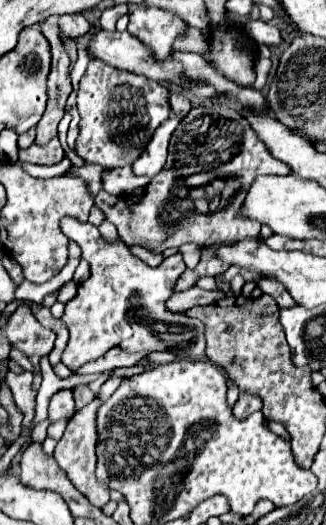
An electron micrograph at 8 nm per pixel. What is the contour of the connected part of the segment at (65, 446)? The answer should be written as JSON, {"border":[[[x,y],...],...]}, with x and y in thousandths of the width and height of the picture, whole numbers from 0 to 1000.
{"border":[[[288,758],[270,773],[258,773],[252,781],[239,781],[227,789],[227,796],[209,804],[196,830],[184,834],[178,850],[166,853],[166,872],[184,884],[184,891],[209,903],[215,918],[233,926],[239,937],[252,937],[276,960],[313,968],[331,952],[337,952],[337,930],[325,922],[307,922],[288,907],[288,891],[294,891],[294,842],[301,842],[301,823],[294,823],[294,785],[313,773],[313,762]]]}

